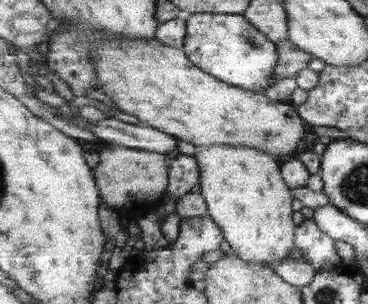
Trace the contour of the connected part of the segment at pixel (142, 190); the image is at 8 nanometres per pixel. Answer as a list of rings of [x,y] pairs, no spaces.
[[[109,146],[101,150],[101,168],[94,171],[97,184],[101,184],[103,202],[120,218],[137,220],[157,207],[169,188],[169,159],[164,154],[148,150]]]

